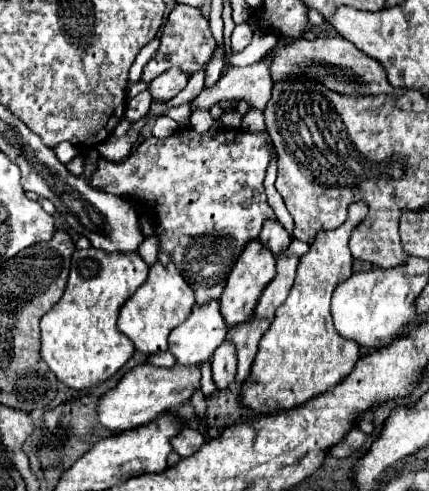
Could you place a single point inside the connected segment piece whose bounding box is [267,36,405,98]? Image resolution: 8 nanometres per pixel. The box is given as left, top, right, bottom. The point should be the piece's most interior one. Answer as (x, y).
(335, 62)

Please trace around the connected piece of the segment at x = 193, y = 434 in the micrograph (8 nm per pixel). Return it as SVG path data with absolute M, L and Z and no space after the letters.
M187 428L187 430L181 430L181 434L177 434L171 442L173 450L181 456L181 458L187 458L191 454L195 454L197 450L201 450L201 446L205 444L205 438L199 430L193 430L193 428Z

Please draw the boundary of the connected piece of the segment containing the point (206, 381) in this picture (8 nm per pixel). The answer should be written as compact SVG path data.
M207 360L207 362L199 364L199 368L201 368L201 390L207 396L207 394L211 394L211 392L217 390L217 386L213 382L213 374L211 374L211 362Z

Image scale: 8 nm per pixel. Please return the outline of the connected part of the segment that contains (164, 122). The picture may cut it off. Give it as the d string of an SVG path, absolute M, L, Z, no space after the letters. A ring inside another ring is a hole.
M159 116L155 126L153 126L153 136L155 138L167 138L173 134L173 120L169 116Z

